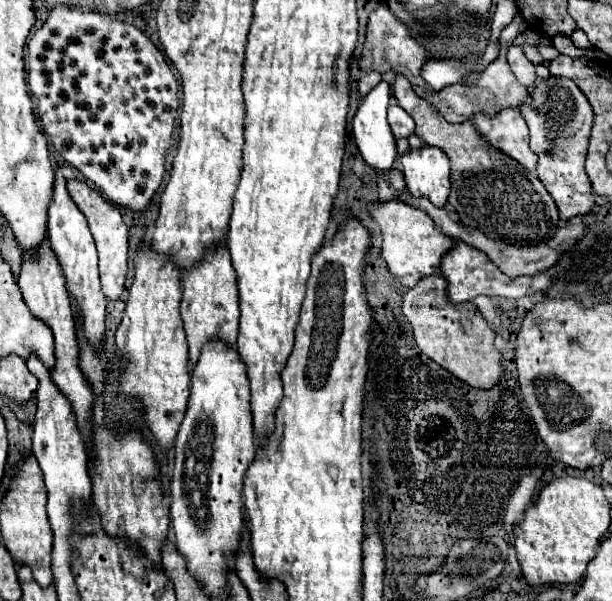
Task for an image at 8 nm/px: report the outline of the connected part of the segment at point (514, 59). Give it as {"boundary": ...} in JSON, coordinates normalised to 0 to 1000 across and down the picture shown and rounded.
{"boundary":[[[832,78],[828,101],[832,101],[832,111],[835,111],[838,125],[845,128],[845,135],[868,148],[874,141],[877,121],[874,121],[874,108],[858,95],[855,82],[851,78]]]}

